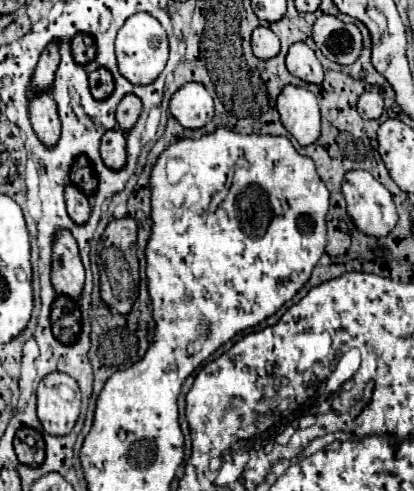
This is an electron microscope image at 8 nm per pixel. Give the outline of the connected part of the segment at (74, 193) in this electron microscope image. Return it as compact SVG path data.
M68 185L66 193L66 207L68 207L68 215L76 225L84 225L90 219L90 205L88 199L82 191L78 191L74 185Z

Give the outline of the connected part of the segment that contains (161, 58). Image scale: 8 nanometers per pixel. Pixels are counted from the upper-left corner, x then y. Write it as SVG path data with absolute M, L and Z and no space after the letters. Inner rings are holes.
M148 13L132 15L116 37L116 57L118 57L118 69L122 77L126 77L132 85L154 83L168 59L168 37L164 27Z

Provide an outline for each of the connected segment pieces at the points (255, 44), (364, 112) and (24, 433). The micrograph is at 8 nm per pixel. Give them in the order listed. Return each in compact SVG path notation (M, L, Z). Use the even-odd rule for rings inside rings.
M258 27L252 33L252 51L258 59L268 61L280 53L280 41L268 27Z
M370 89L364 95L360 95L358 105L356 105L362 119L380 119L382 107L384 107L384 101L378 89Z
M20 429L14 437L14 449L16 449L16 455L18 455L18 461L22 465L28 465L28 467L38 467L44 463L44 439L42 439L42 433L34 431L34 429Z

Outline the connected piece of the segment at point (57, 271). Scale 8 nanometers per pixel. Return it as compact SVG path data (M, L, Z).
M60 231L54 241L52 285L58 295L66 295L70 299L80 299L84 289L84 265L78 245L68 231Z

